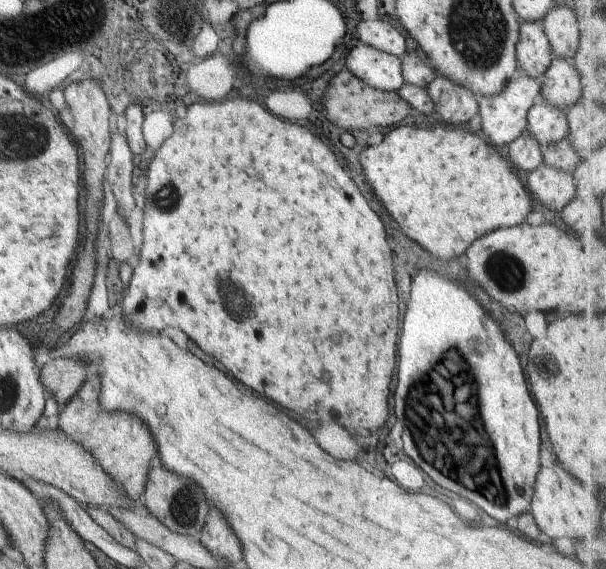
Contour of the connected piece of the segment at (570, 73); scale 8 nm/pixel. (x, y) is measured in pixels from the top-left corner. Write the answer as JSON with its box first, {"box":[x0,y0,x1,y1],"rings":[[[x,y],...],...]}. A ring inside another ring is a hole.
{"box":[540,57,581,112],"rings":[[[553,57],[541,78],[540,99],[566,112],[581,97],[581,82],[571,60]]]}

